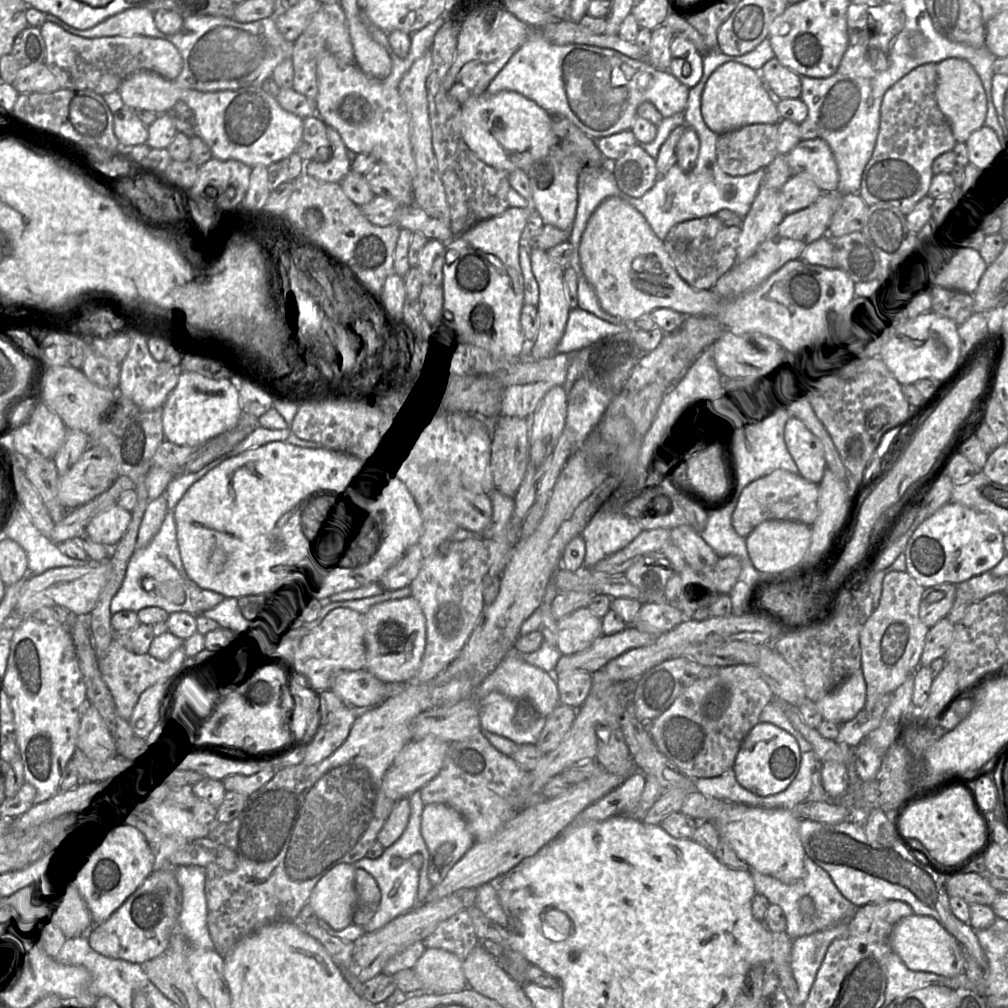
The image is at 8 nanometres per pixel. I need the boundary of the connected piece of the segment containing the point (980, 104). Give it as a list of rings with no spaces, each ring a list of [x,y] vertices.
[[[948,58],[937,64],[936,100],[957,143],[966,143],[973,132],[985,126],[987,115],[985,90],[980,77],[967,60]]]

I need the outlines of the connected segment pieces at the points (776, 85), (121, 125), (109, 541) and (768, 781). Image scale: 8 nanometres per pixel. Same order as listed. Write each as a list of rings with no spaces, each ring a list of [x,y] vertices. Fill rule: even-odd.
[[[773,57],[768,62],[766,62],[761,68],[761,70],[755,71],[760,71],[760,76],[763,82],[768,84],[771,90],[777,95],[777,98],[781,99],[800,98],[802,91],[800,76],[794,71],[790,70],[789,68],[783,66],[776,57]]]
[[[127,107],[113,114],[113,128],[121,146],[135,146],[147,142],[148,127],[137,117],[135,111]]]
[[[114,505],[95,516],[86,528],[86,534],[96,543],[115,547],[131,521],[131,512]]]
[[[758,722],[743,740],[733,770],[738,783],[759,796],[785,790],[798,773],[801,752],[797,740],[787,731],[769,722]]]

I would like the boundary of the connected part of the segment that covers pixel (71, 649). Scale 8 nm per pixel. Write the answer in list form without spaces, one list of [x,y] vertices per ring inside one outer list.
[[[26,618],[10,641],[7,668],[1,688],[9,697],[14,715],[15,735],[23,761],[25,782],[36,789],[35,804],[44,802],[59,791],[61,775],[78,749],[76,743],[82,704],[87,697],[84,677],[69,627],[49,625]]]

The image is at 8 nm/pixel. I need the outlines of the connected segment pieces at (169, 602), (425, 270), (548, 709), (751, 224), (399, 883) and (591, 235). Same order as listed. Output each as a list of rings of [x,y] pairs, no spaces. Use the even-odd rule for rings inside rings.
[[[260,426],[247,438],[237,444],[233,450],[218,457],[200,471],[176,476],[169,483],[165,490],[167,500],[167,513],[165,519],[160,530],[151,542],[147,546],[137,549],[131,556],[121,587],[115,594],[110,605],[112,615],[121,610],[139,612],[145,607],[159,607],[169,614],[174,612],[187,612],[198,616],[205,611],[213,609],[224,600],[225,597],[223,595],[200,587],[188,576],[182,562],[177,540],[177,526],[175,521],[176,507],[193,484],[198,482],[224,461],[238,456],[249,449],[256,449],[273,441],[286,441],[290,432],[289,428],[270,429]]]
[[[431,239],[420,252],[418,269],[422,285],[442,285],[445,244]]]
[[[514,647],[507,652],[495,669],[475,689],[477,698],[497,691],[511,699],[528,699],[541,715],[547,718],[559,704],[559,693],[555,679],[536,666],[527,663]]]
[[[762,182],[748,214],[743,218],[736,263],[752,256],[784,217],[780,207],[780,190],[768,188]]]
[[[420,790],[415,791],[408,799],[410,802],[410,817],[400,838],[391,846],[385,848],[379,858],[370,859],[366,856],[352,864],[355,870],[363,869],[370,873],[376,880],[381,892],[380,904],[375,915],[366,925],[362,926],[366,933],[383,928],[400,915],[424,902],[427,894],[433,887],[428,877],[429,853],[421,835],[421,816],[424,803]],[[415,853],[423,856],[423,865],[420,870],[417,870],[411,863],[411,857]]]
[[[613,196],[603,201],[594,211],[580,242],[581,268],[588,283],[594,289],[601,308],[624,323],[634,323],[659,308],[669,308],[686,316],[716,316],[727,302],[713,290],[696,290],[678,274],[666,251],[663,240],[651,229],[645,217],[634,208],[625,196]]]

